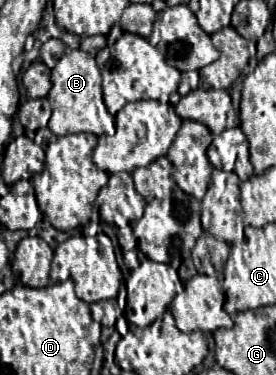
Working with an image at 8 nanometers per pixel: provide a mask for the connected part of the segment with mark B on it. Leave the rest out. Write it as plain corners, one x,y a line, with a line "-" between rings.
75,49
65,53
59,63
51,71
51,91
47,95
53,115
48,122
48,128
55,135
69,135
69,133
93,133
93,135
115,134
115,119
107,111
103,101
102,77
95,65
95,57
89,53

